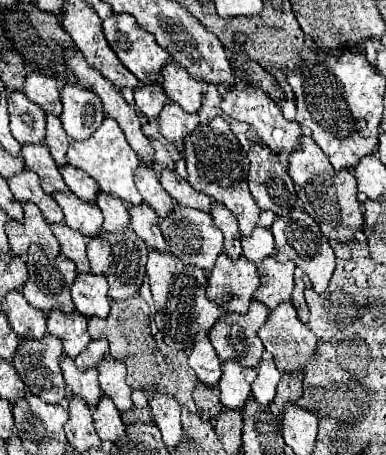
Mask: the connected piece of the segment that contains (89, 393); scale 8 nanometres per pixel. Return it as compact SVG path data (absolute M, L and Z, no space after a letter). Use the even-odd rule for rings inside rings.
M71 357L61 359L61 369L63 369L63 377L65 377L65 383L71 389L71 393L81 397L91 409L97 407L97 403L101 399L97 371L79 371Z

